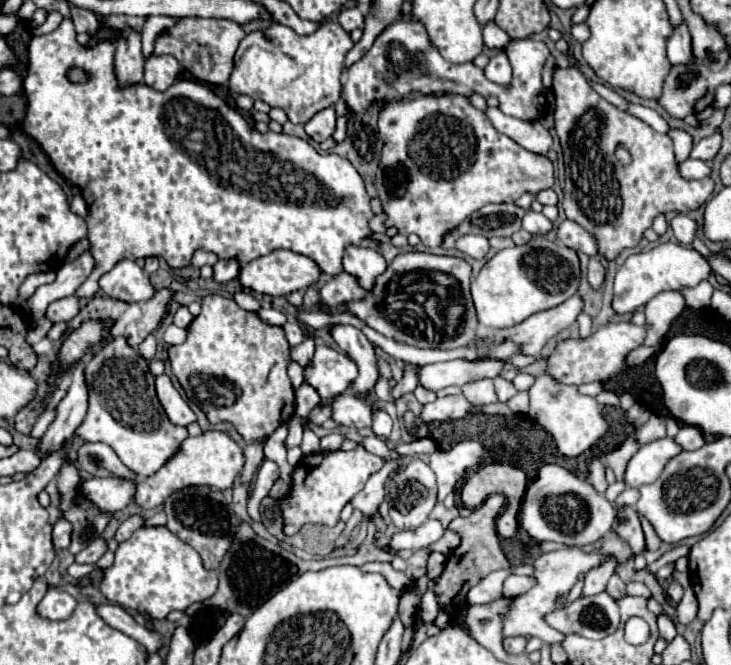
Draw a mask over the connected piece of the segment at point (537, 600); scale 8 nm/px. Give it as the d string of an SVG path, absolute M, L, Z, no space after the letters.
M562 547L558 551L542 553L538 555L530 565L534 567L532 577L536 579L536 585L528 589L526 593L520 593L516 597L510 597L508 611L502 615L504 621L504 637L524 635L524 637L538 637L546 643L562 643L564 635L556 629L552 629L546 623L546 615L558 607L558 599L568 595L574 583L580 579L580 575L586 575L590 569L606 563L610 559L610 553L604 553L600 549L596 551L584 551L582 547Z

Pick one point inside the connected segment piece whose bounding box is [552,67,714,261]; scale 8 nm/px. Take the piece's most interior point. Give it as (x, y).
(590, 129)

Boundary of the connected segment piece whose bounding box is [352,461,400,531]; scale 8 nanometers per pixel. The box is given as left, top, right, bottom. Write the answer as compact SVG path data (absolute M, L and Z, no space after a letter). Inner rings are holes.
M386 461L386 465L382 467L382 471L374 473L374 475L368 479L366 487L352 499L352 505L354 505L356 509L360 509L362 513L374 517L374 523L376 523L376 527L378 527L380 531L386 529L386 523L384 523L382 517L376 515L376 509L378 509L378 505L382 503L384 493L386 493L386 491L384 491L384 483L388 481L388 477L390 477L398 467L400 467L398 461Z

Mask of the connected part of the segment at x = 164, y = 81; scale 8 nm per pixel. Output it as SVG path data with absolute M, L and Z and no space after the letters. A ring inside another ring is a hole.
M152 53L144 65L144 83L158 91L166 91L174 83L178 71L180 63L172 55Z

